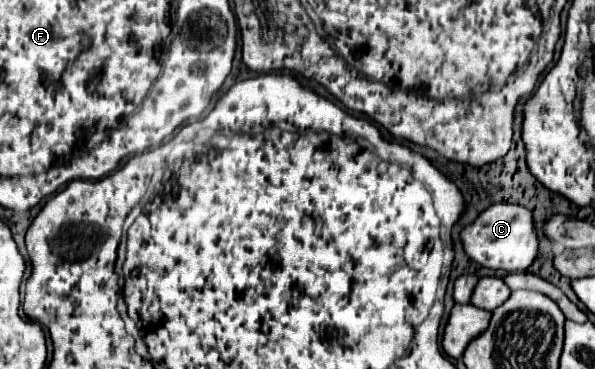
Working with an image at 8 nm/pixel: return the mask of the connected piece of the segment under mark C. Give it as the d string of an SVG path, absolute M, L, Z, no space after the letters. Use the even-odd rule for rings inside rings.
M514 203L490 205L474 219L472 225L462 229L460 239L466 255L488 269L504 269L504 271L528 269L538 255L538 237L534 233L532 213L526 207Z

